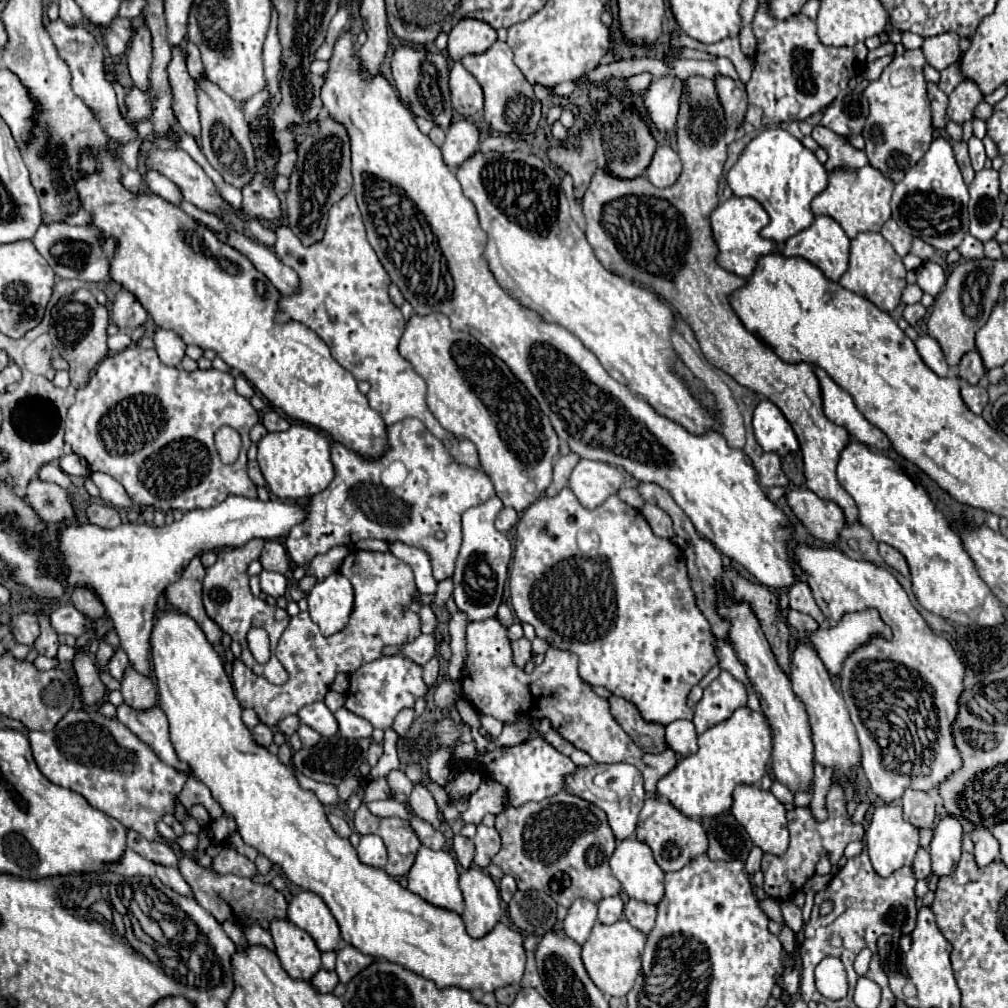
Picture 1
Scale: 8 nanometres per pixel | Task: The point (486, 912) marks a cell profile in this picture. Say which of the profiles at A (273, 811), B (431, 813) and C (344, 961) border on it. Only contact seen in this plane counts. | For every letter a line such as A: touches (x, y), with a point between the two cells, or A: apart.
A: touches (472, 936)
B: apart
C: apart

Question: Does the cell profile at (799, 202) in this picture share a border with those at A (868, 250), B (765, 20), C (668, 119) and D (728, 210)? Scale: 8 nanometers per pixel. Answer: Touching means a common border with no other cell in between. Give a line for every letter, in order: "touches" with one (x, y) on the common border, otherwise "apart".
A: apart
B: touches (768, 127)
C: apart
D: touches (766, 212)

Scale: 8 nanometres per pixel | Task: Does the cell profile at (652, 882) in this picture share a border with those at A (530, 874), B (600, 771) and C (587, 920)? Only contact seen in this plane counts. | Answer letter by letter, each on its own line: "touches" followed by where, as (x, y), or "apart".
A: touches (611, 870)
B: touches (625, 838)
C: apart

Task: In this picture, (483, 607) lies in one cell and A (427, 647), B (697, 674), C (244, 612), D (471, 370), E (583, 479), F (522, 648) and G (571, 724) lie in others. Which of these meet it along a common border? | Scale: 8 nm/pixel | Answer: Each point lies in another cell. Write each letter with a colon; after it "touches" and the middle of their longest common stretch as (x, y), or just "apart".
A: apart
B: touches (512, 547)
C: apart
D: touches (500, 500)
E: apart
F: apart
G: touches (482, 620)

